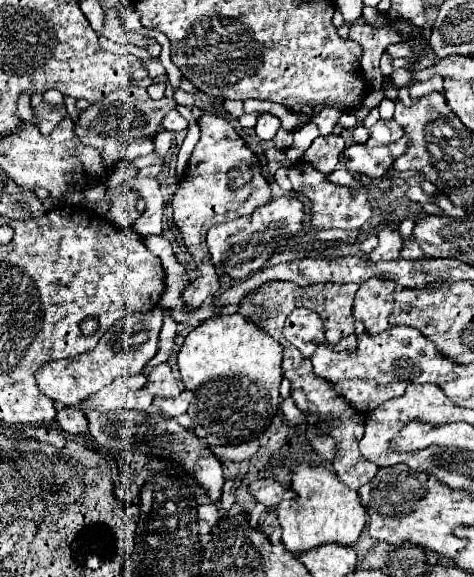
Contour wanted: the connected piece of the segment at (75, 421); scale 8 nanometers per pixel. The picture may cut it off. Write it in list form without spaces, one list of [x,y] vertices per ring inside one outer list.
[[[64,407],[58,411],[56,415],[58,425],[62,427],[62,431],[70,433],[70,435],[82,435],[88,431],[88,423],[84,413],[78,407]]]

